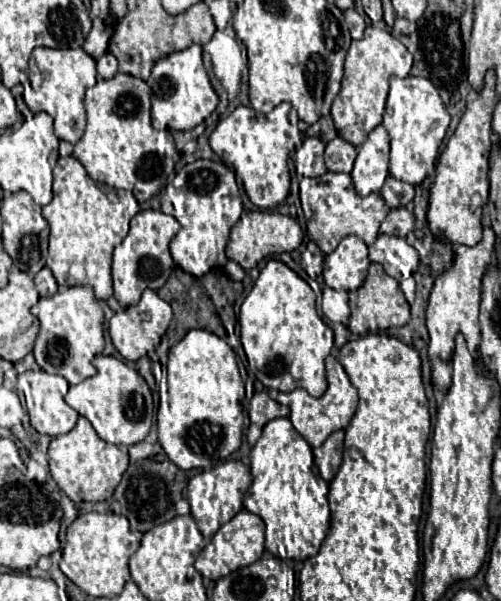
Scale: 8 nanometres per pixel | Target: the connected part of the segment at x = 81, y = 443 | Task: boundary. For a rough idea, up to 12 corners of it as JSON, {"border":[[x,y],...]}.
{"border":[[80,417],[50,441],[52,479],[74,503],[114,495],[128,455]]}

